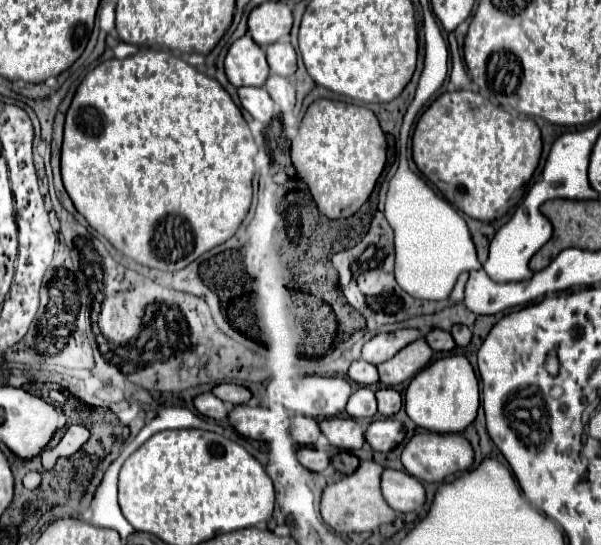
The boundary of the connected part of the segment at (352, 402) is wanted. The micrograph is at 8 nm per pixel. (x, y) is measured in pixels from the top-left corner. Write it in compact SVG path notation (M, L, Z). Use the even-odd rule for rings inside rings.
M361 386L349 396L345 412L351 418L371 418L377 414L377 404L375 404L375 392L367 386Z

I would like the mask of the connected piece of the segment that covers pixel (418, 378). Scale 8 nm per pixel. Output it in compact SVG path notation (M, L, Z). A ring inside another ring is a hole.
M445 356L417 372L405 390L405 412L421 428L449 434L463 432L479 410L479 384L465 356Z

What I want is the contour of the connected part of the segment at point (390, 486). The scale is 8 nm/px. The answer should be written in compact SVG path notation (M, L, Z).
M385 468L381 474L381 492L395 512L413 512L423 506L425 490L417 478L407 472Z

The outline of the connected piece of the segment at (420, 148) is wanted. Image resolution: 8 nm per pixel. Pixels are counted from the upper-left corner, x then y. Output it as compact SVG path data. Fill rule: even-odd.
M471 90L441 94L413 130L413 160L421 174L461 212L491 222L517 206L541 158L541 132L531 118L513 118Z

